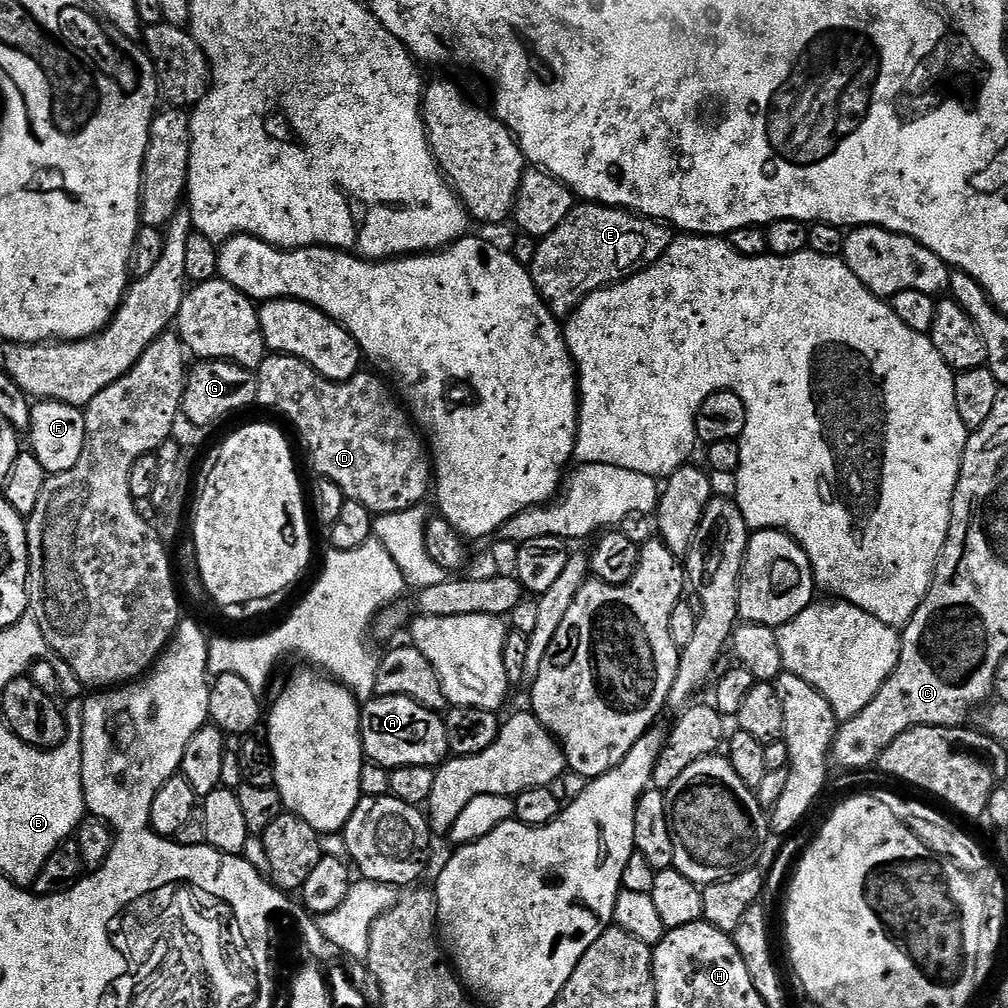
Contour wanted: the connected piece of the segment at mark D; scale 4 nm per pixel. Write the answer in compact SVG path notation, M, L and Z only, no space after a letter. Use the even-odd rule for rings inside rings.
M279 354L265 355L255 374L256 404L281 412L296 427L301 442L308 447L313 466L320 471L317 473L337 484L347 499L362 502L362 506L376 516L410 510L423 505L427 496L429 499L434 484L434 465L425 437L418 431L393 389L379 375L371 376L367 370L361 370L348 380L327 380L318 374L318 370L302 362L302 358Z

